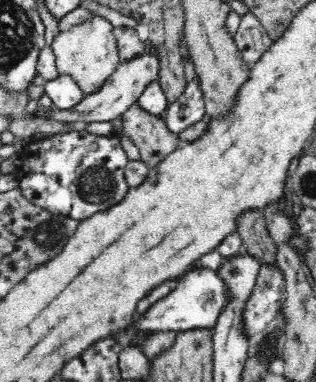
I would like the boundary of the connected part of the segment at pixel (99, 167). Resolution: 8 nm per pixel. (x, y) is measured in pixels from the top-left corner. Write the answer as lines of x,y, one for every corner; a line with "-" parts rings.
83,127
35,139
21,151
19,189
33,205
55,215
85,220
117,205
130,190
124,169
130,161
117,135
96,135

